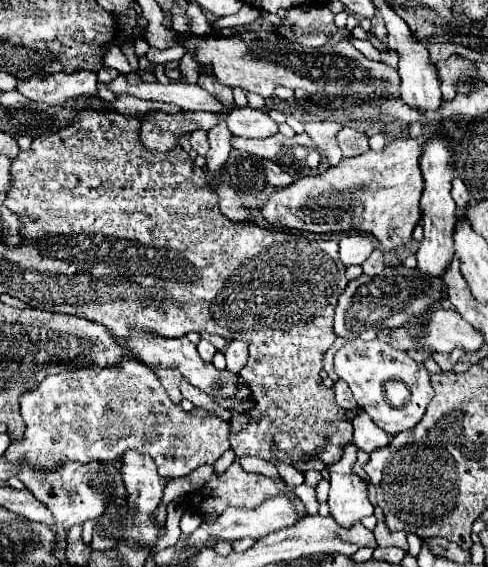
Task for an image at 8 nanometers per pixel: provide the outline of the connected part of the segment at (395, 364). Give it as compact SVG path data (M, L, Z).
M379 339L345 343L335 353L335 373L349 385L359 407L373 419L373 423L391 437L401 431L411 431L433 399L433 387L423 363L393 351L393 347Z

